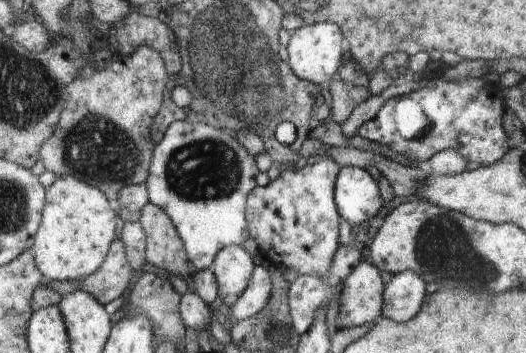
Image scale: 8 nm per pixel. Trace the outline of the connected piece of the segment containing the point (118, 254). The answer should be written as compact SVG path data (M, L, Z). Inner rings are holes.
M119 238L113 240L103 264L90 277L81 281L55 281L43 277L40 284L59 292L62 297L73 294L75 290L85 290L106 306L111 300L119 298L129 286L131 267L130 262L127 262L126 248L123 248L123 244Z

